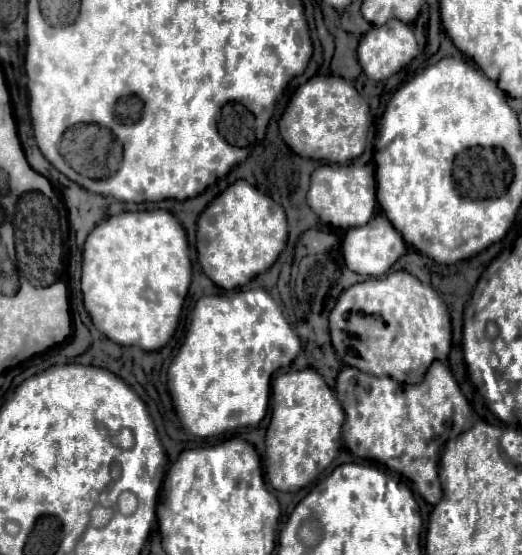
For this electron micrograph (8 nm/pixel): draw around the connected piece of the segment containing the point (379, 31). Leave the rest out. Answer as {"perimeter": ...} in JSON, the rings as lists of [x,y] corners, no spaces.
{"perimeter":[[[391,19],[381,27],[371,27],[363,35],[359,49],[357,49],[357,57],[359,57],[359,63],[363,67],[363,73],[369,79],[383,81],[383,79],[389,79],[391,75],[395,75],[399,69],[403,69],[417,55],[417,49],[419,47],[417,47],[417,41],[415,41],[411,27],[399,19]]]}

